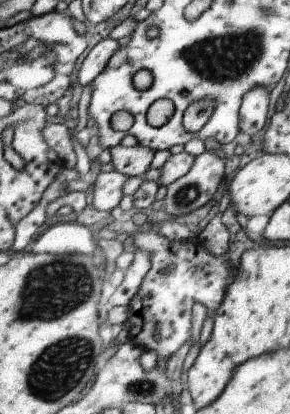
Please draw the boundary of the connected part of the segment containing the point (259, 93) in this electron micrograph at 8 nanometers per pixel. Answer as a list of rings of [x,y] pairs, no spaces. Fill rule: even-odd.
[[[254,87],[254,89],[242,94],[237,117],[238,130],[251,136],[266,125],[268,94],[269,90],[264,87]]]

